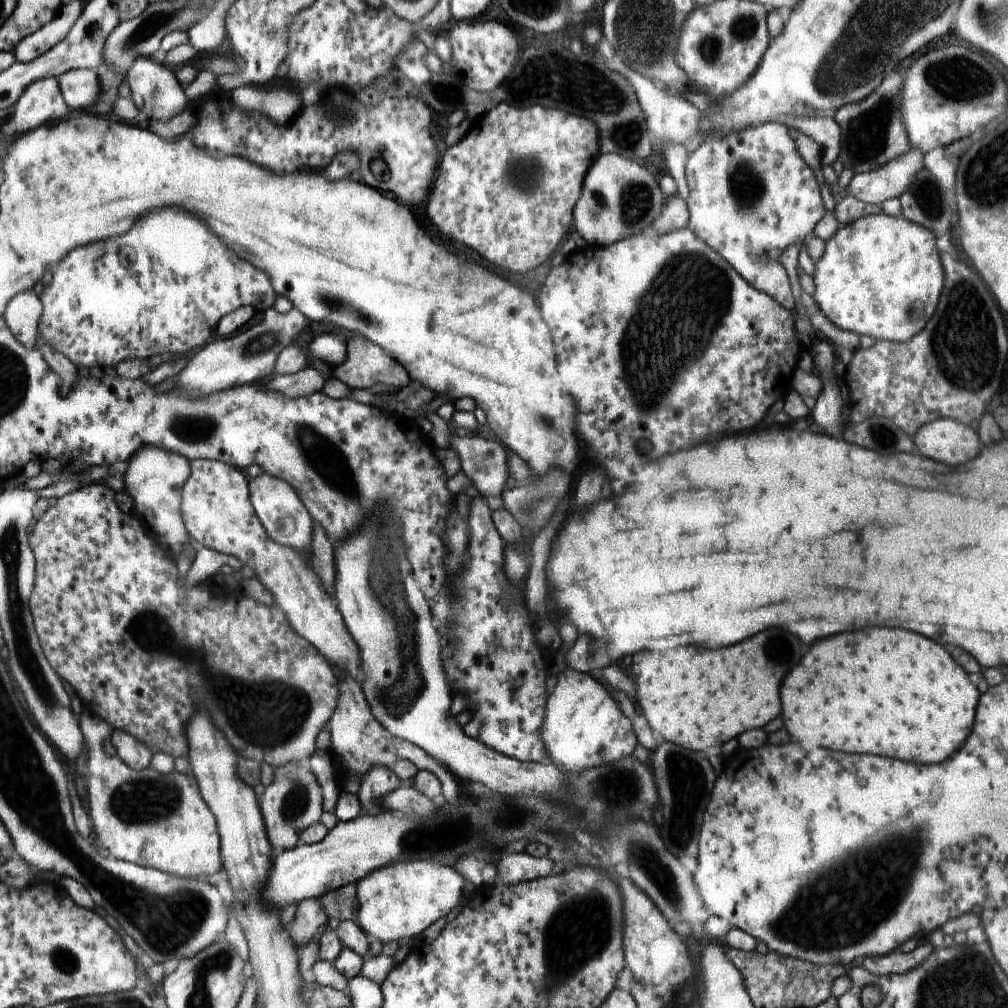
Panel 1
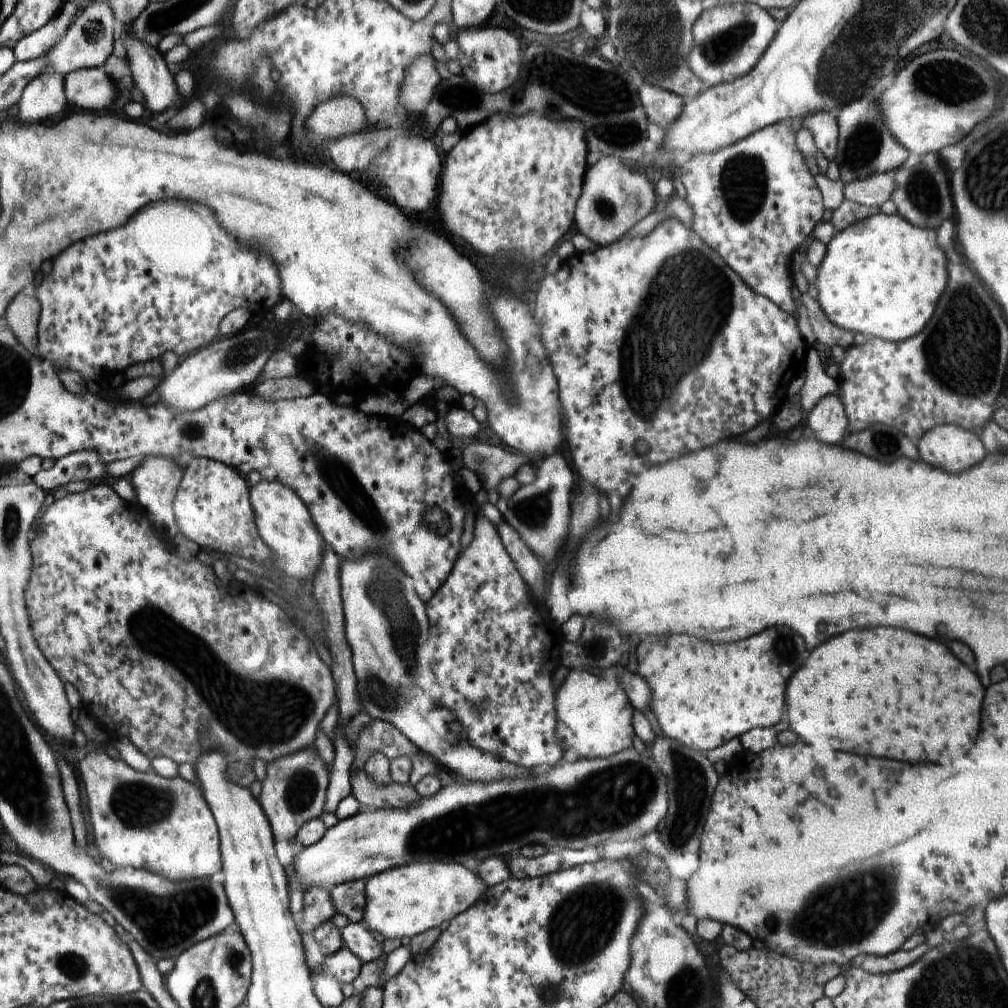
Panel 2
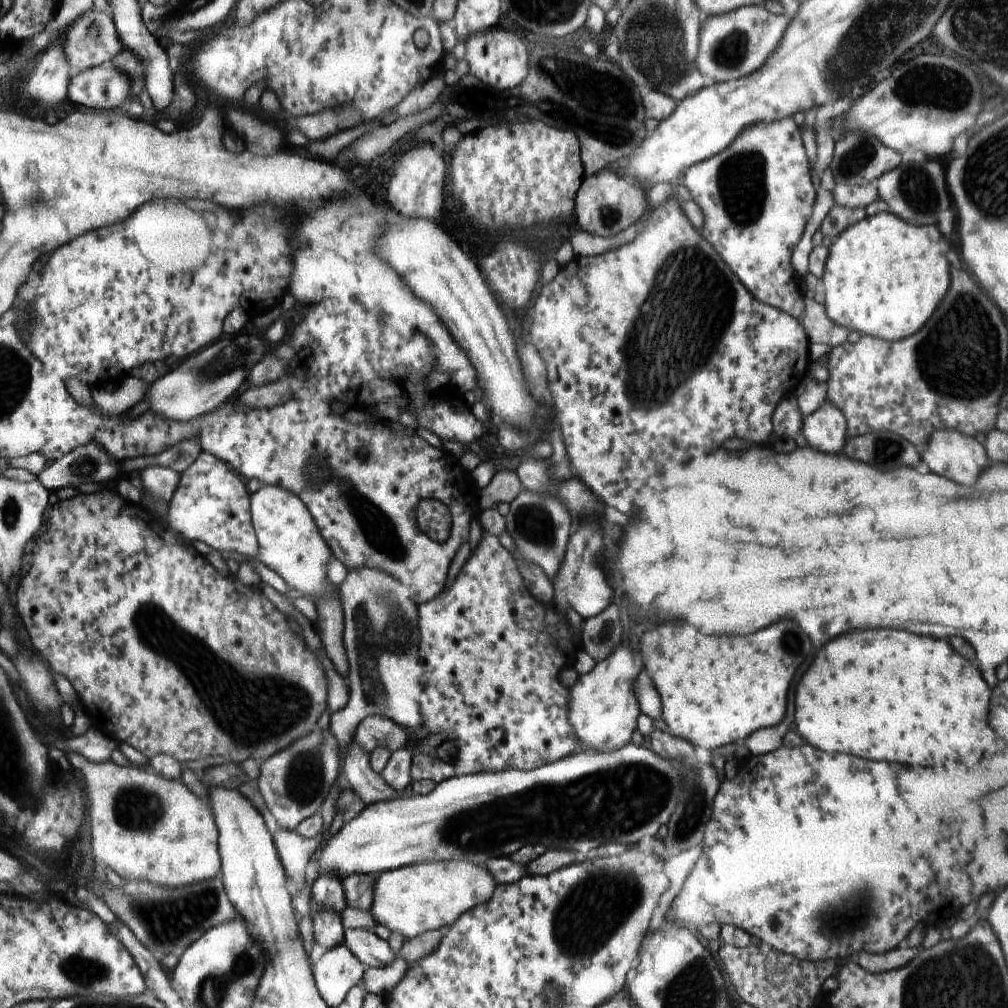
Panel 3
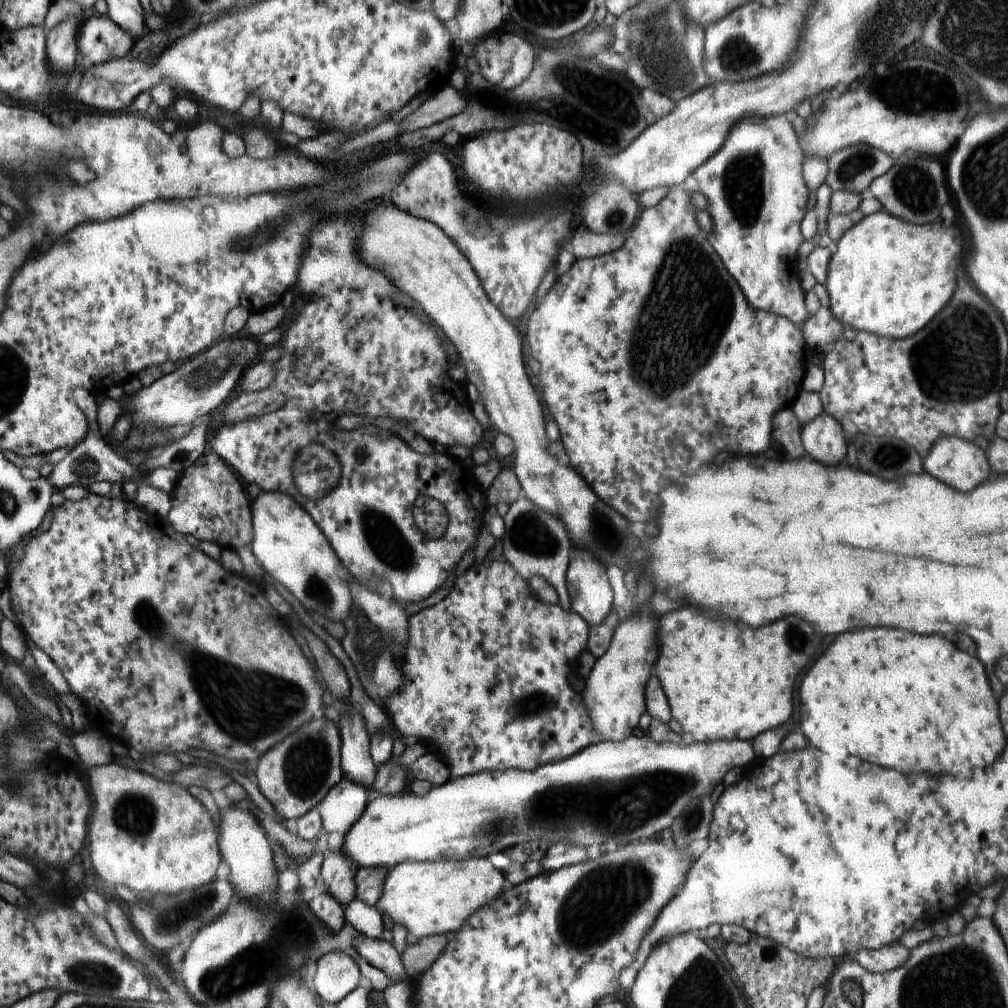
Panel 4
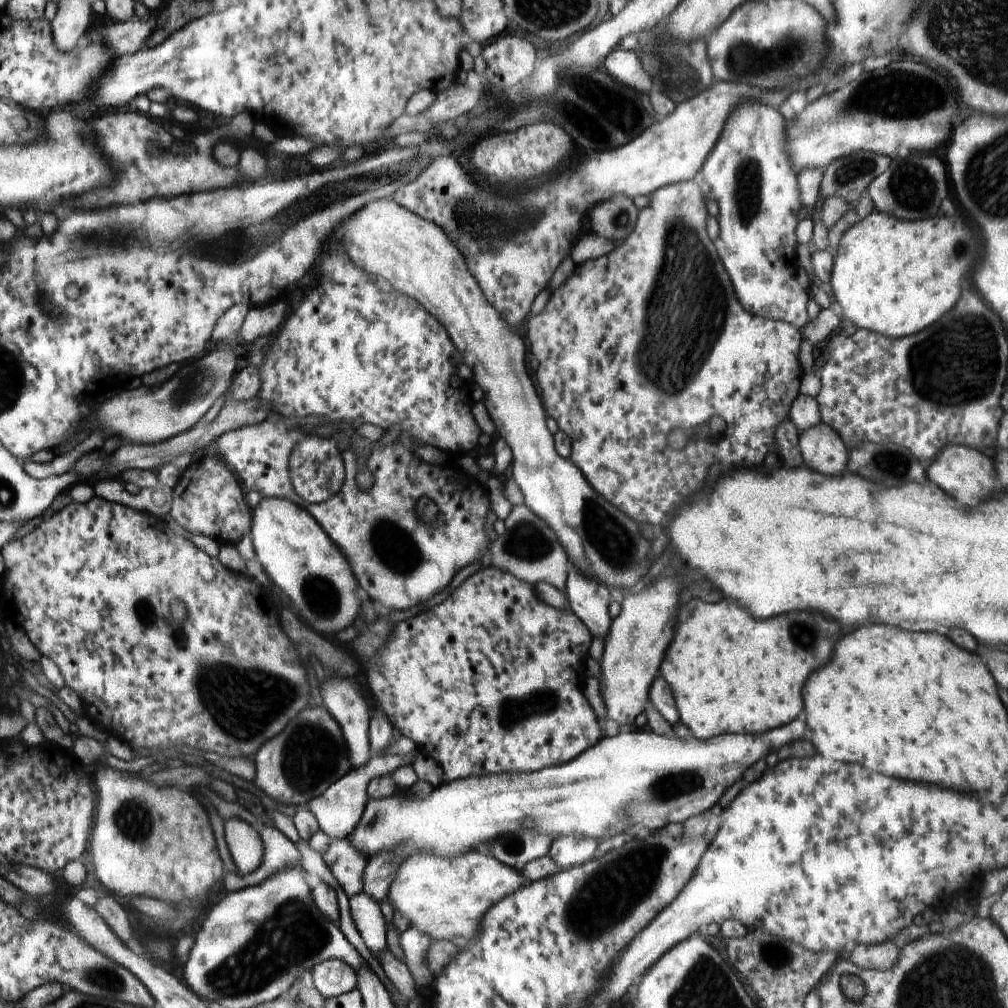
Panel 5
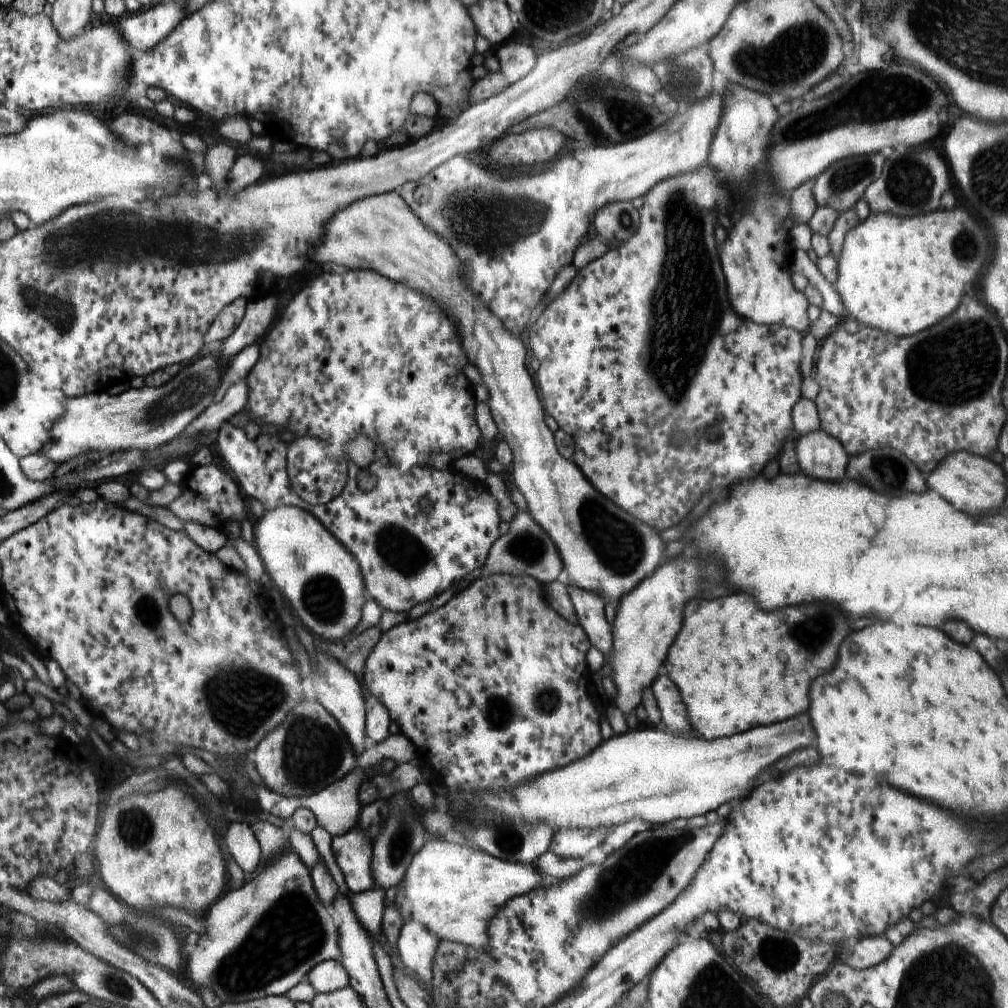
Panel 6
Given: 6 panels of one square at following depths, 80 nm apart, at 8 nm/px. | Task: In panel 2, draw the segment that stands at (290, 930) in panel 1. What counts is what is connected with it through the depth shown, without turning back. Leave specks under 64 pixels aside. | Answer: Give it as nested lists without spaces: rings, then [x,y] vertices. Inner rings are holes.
[[[320,887],[306,890],[303,894],[303,914],[298,920],[301,933],[313,932],[322,923],[330,921],[337,912],[332,891]]]

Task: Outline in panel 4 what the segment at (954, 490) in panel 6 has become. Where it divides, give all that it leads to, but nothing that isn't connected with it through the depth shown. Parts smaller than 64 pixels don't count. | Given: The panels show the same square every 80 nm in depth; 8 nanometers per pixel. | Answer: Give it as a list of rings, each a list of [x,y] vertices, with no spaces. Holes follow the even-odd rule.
[[[958,437],[937,440],[924,458],[924,468],[934,478],[960,492],[970,492],[990,478],[986,452],[974,442]]]

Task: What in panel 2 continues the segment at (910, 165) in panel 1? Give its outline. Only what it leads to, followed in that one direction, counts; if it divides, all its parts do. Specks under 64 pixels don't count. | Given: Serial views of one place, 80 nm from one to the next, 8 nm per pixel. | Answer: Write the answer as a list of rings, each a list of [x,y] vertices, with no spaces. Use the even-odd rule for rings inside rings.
[[[895,170],[871,174],[868,178],[853,180],[843,189],[845,199],[869,207],[881,207],[895,191]]]

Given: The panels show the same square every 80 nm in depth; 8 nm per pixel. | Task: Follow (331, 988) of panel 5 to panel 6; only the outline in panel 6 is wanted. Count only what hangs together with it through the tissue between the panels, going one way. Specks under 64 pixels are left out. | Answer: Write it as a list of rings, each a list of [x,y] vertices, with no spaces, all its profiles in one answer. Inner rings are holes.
[[[328,960],[316,964],[308,973],[310,986],[316,993],[328,993],[349,986],[348,974],[342,964],[336,960]]]

